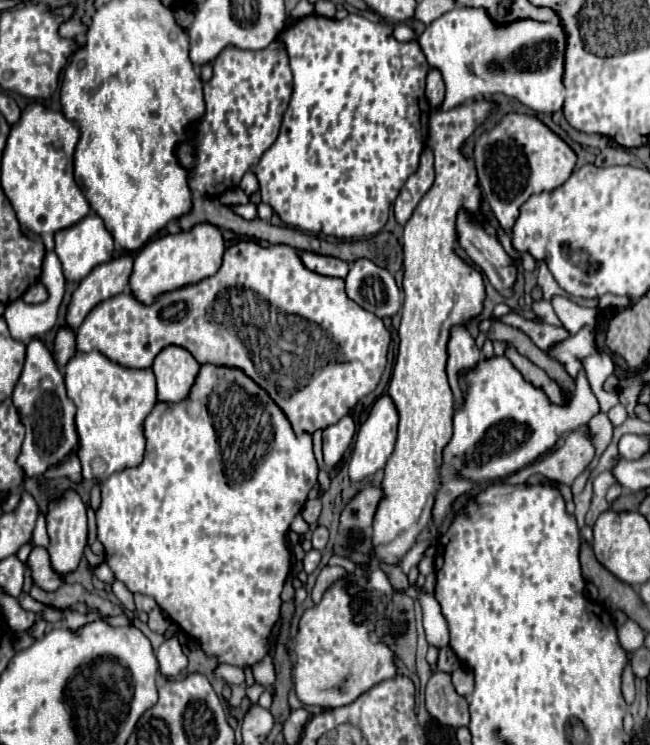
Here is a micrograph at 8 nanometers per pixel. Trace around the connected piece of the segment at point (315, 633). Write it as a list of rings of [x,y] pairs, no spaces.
[[[347,575],[347,579],[341,579],[335,585],[331,585],[331,589],[327,589],[327,593],[323,595],[323,601],[319,605],[315,605],[313,609],[307,609],[299,621],[299,635],[297,635],[297,641],[293,647],[295,655],[297,655],[293,677],[295,677],[297,697],[305,705],[319,705],[325,709],[335,709],[335,707],[355,701],[359,695],[363,695],[371,687],[379,685],[381,681],[395,677],[393,653],[383,643],[371,643],[371,639],[369,639],[369,635],[373,631],[373,623],[355,625],[351,621],[351,617],[353,617],[351,607],[349,607],[351,597],[345,591],[345,581],[349,581],[349,579],[355,579],[355,577]]]

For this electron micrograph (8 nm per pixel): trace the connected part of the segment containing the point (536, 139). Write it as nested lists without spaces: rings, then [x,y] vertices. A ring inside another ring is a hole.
[[[507,113],[493,129],[475,141],[473,161],[485,199],[501,227],[509,233],[523,201],[527,201],[531,193],[551,191],[563,185],[577,163],[577,155],[541,119],[525,113]]]

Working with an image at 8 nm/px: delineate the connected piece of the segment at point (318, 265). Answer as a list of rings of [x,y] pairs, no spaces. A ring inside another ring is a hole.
[[[299,251],[299,257],[303,265],[319,275],[329,275],[329,277],[345,277],[349,265],[337,257],[327,257],[327,255],[317,255],[317,253],[307,253]]]

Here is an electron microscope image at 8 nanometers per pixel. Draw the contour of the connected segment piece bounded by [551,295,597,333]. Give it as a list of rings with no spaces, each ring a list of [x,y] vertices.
[[[555,295],[555,297],[551,299],[551,303],[553,303],[553,309],[555,309],[555,313],[559,315],[563,327],[565,327],[569,333],[577,333],[583,325],[595,323],[597,309],[579,307],[579,305],[575,305],[573,301],[569,301],[569,299],[565,299],[565,297],[559,297],[559,295]]]

